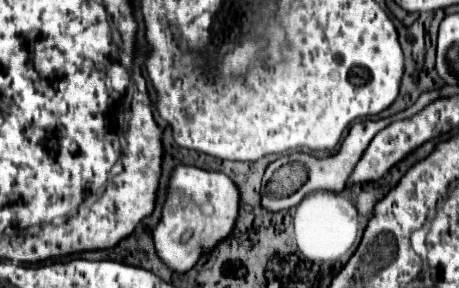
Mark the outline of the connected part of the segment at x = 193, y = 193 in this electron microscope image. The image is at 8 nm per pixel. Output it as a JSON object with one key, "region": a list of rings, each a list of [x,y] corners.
{"region":[[[174,166],[160,222],[154,228],[154,248],[158,258],[172,272],[188,272],[204,248],[218,244],[230,230],[238,212],[238,188],[222,172],[208,172],[196,166]]]}

